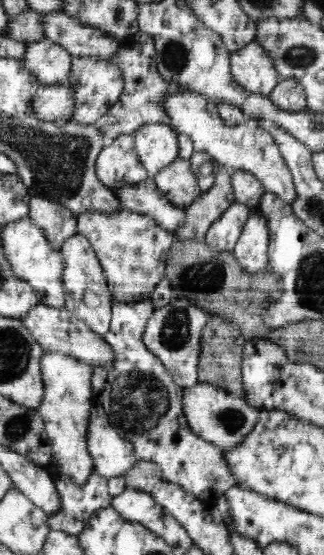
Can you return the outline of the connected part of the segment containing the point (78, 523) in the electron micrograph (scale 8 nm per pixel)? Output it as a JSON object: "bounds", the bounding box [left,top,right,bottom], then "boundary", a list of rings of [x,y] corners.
{"bounds":[47,462,111,536],"boundary":[[[53,462],[47,470],[54,480],[61,501],[61,508],[47,516],[50,528],[77,536],[86,527],[94,511],[111,506],[108,479],[95,468],[92,468],[86,483],[81,486],[74,484],[72,478],[57,473]]]}

